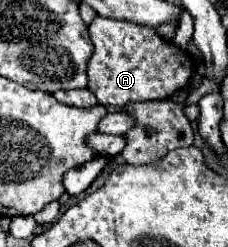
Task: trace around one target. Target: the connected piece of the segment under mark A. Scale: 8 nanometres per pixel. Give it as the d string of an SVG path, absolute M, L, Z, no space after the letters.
M96 16L92 20L92 24L88 26L88 30L90 30L90 40L94 44L94 52L92 52L92 58L88 60L88 70L86 70L88 72L88 90L98 98L100 104L122 108L128 102L166 100L166 98L172 98L176 92L190 86L194 70L196 70L194 58L188 52L184 52L182 48L168 42L166 38L162 38L156 28L146 26L146 24Z

